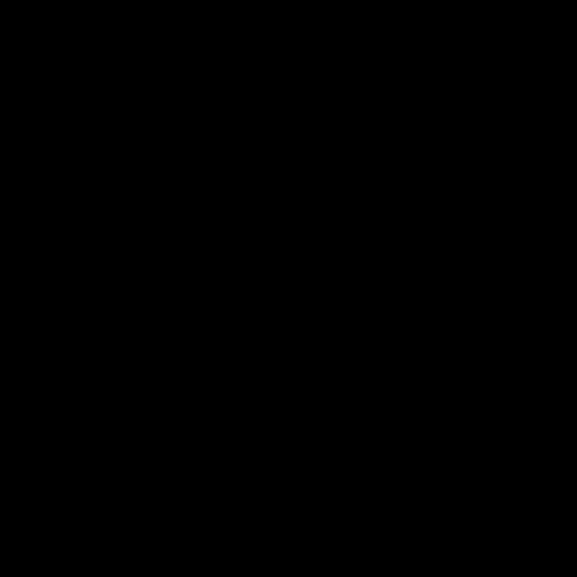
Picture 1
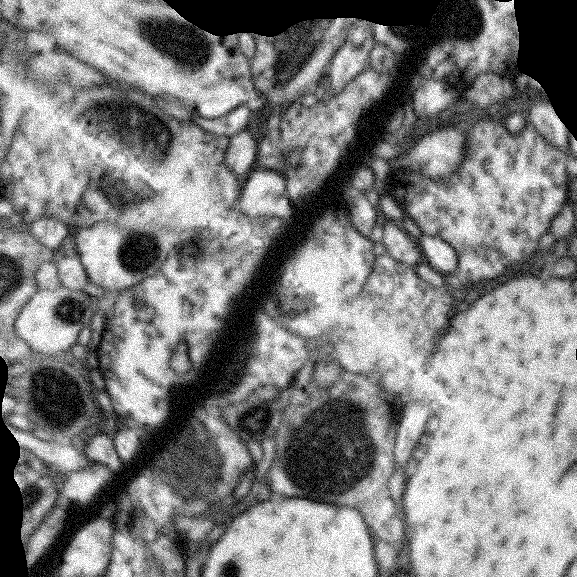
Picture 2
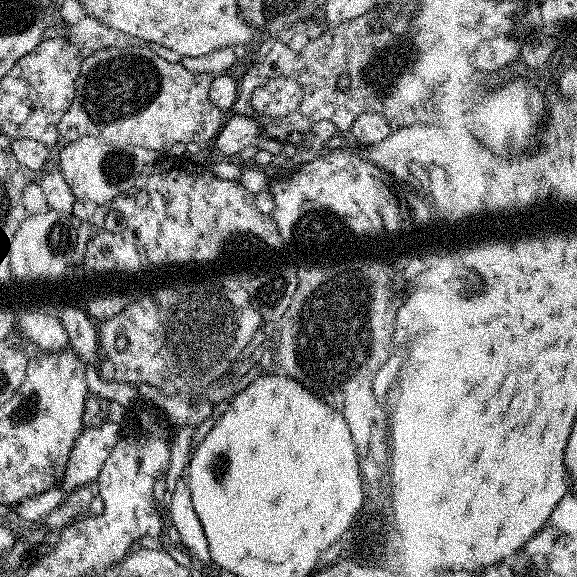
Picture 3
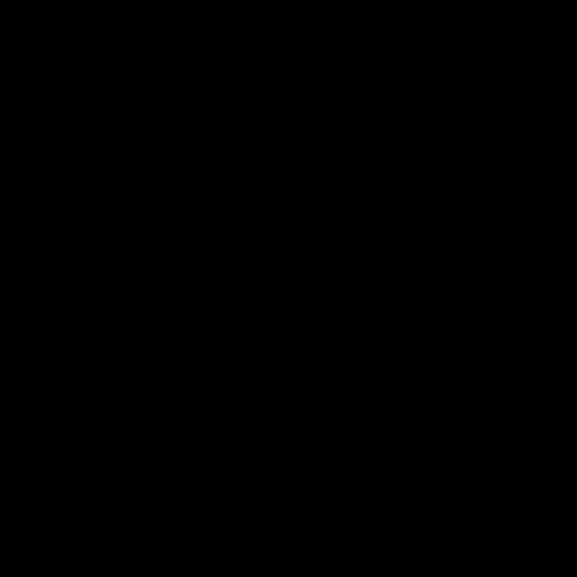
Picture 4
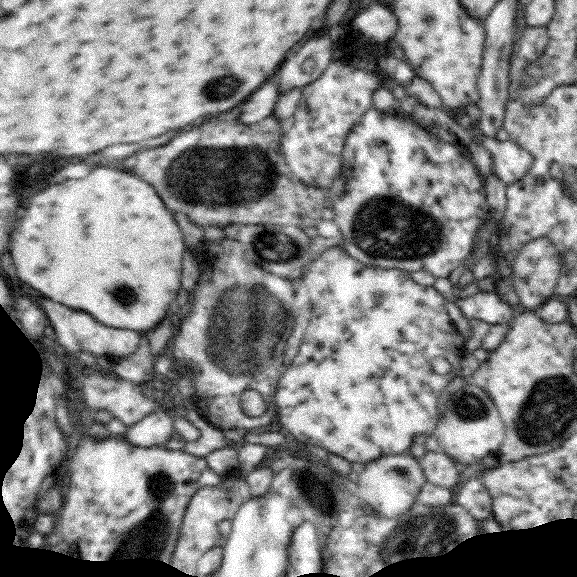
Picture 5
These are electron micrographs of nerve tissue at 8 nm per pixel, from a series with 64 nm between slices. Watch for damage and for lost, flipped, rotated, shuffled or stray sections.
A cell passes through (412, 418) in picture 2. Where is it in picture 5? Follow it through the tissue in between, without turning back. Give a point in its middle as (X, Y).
(259, 105)

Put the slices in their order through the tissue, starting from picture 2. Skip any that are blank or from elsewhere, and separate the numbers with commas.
2, 3, 5

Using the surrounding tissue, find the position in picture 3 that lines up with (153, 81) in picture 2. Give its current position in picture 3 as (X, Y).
(147, 29)

